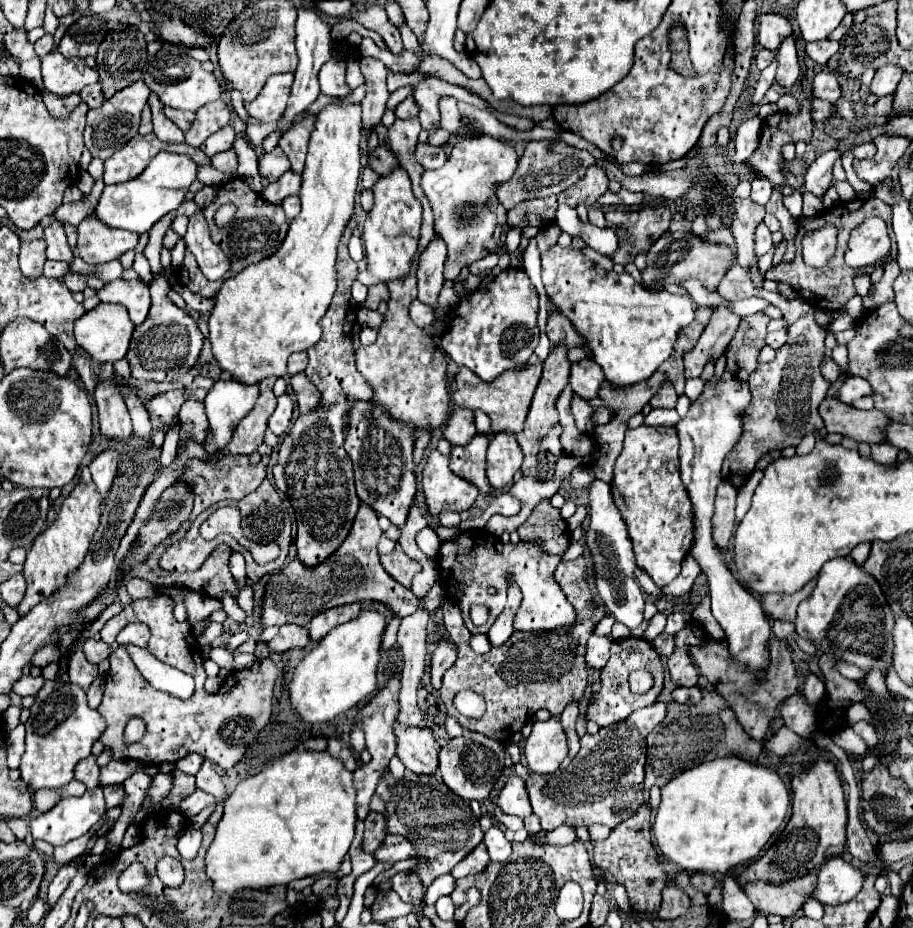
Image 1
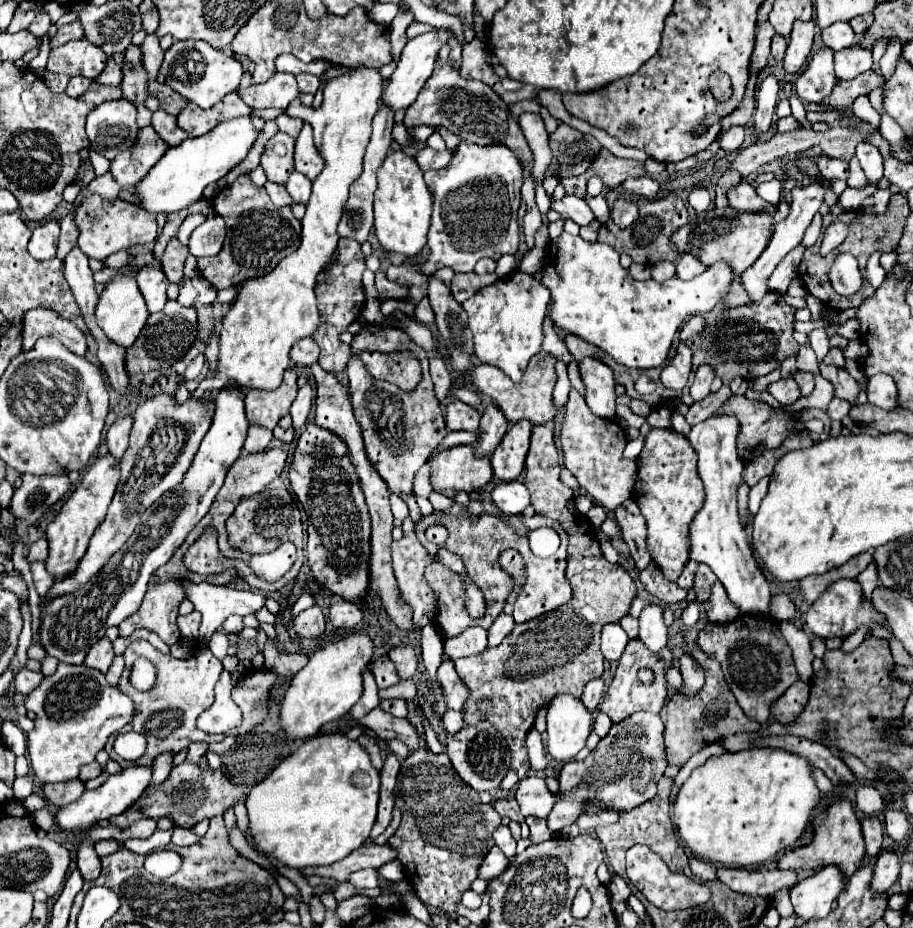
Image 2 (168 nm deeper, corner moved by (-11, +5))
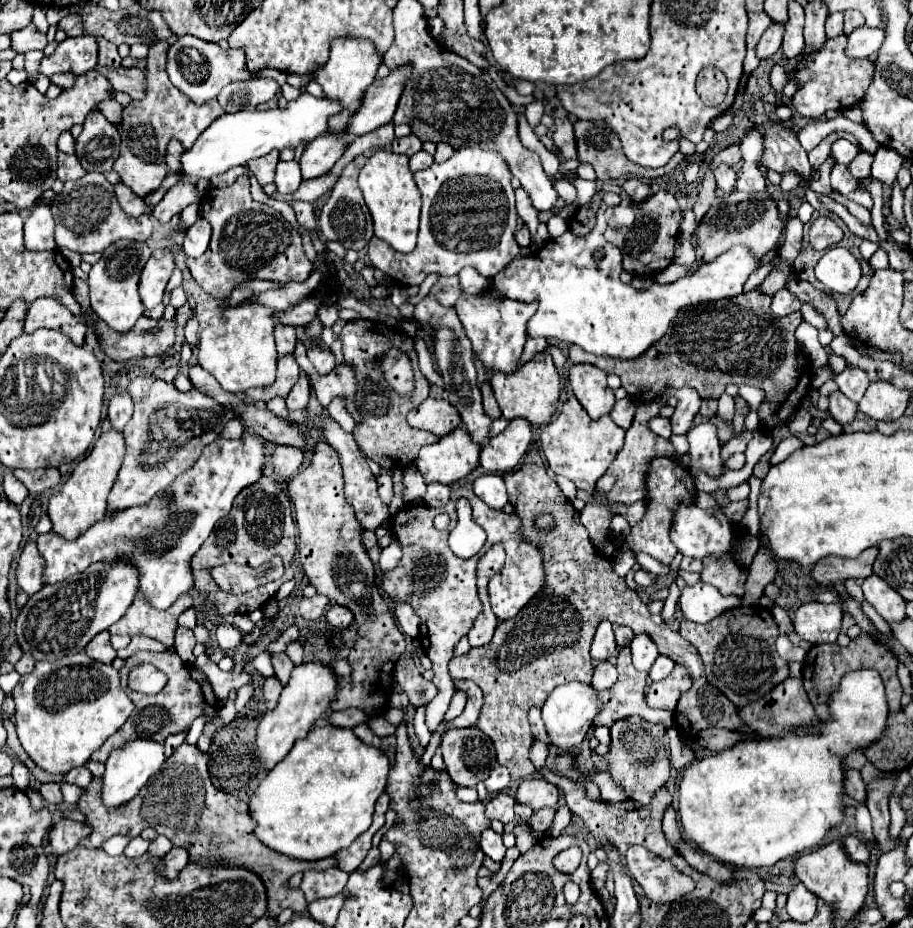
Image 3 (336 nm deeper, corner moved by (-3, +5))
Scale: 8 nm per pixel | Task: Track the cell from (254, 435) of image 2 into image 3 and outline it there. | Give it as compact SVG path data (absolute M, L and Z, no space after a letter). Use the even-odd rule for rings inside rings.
M233 419L231 423L227 423L227 427L221 431L221 437L225 437L225 439L237 439L239 435L243 435L243 425L237 421L237 419Z

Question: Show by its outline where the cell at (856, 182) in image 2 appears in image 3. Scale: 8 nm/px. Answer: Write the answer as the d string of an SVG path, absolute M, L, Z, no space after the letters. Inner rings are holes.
M855 189L853 193L849 193L849 199L859 203L859 205L863 205L863 207L867 207L867 209L873 207L873 199L869 197L869 193L865 189Z

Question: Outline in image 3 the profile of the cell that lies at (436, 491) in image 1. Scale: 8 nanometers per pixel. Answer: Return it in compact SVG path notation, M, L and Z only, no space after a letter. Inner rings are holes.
M457 427L437 443L423 447L415 465L425 477L425 483L437 481L449 485L469 475L479 465L479 453L481 447L475 447L475 443L467 439L467 431L463 427Z

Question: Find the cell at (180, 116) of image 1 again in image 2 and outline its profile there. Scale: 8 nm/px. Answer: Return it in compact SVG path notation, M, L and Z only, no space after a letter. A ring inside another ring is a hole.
M149 81L149 93L155 95L161 103L161 109L171 113L171 115L179 115L179 111L189 103L183 95L171 91L171 87L167 87L165 83L157 83L157 81Z

